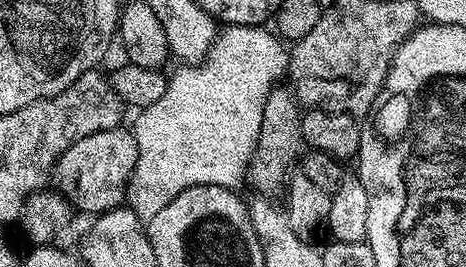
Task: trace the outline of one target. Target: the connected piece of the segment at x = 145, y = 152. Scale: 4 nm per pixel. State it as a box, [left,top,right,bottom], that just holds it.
[125,25,288,221]

